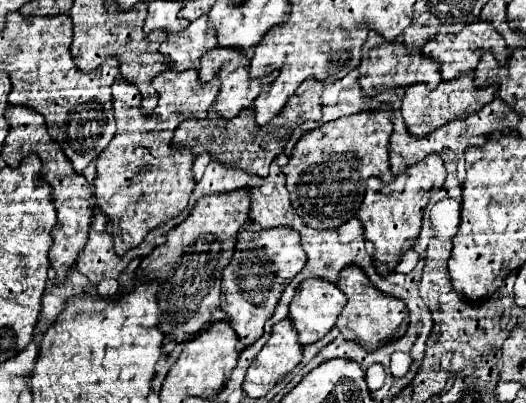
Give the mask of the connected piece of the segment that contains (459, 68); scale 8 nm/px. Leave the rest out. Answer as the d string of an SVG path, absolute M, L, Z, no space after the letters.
M488 21L470 23L458 35L436 35L434 39L430 39L422 47L422 51L424 51L424 55L428 55L430 59L436 59L436 63L440 63L442 81L452 81L452 79L456 79L458 75L462 75L466 71L474 71L480 57L482 57L482 53L486 53L486 51L492 51L492 55L496 57L500 67L506 63L506 57L508 57L508 47L506 47L502 35Z

